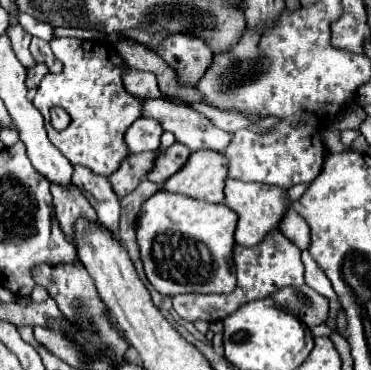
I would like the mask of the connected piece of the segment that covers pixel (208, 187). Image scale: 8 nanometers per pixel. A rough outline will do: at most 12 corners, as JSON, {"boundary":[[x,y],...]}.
{"boundary":[[196,151],[166,189],[208,203],[224,201],[228,159]]}

